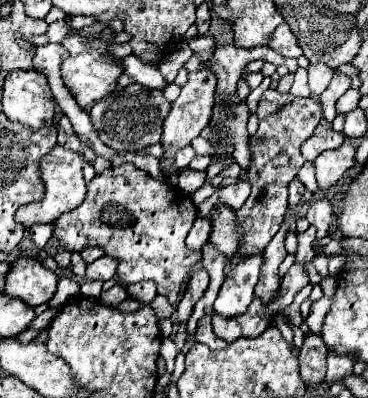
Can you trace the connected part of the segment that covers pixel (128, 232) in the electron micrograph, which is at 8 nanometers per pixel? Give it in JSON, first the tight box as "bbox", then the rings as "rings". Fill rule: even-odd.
{"bbox":[55,164,201,304],"rings":[[[123,164],[105,172],[115,174],[95,176],[91,184],[87,184],[87,196],[83,204],[55,220],[55,236],[69,252],[81,252],[87,246],[99,246],[107,256],[117,256],[117,276],[123,284],[129,286],[143,280],[153,280],[159,286],[159,294],[165,294],[171,304],[177,304],[183,286],[189,282],[191,270],[201,260],[199,252],[191,252],[185,246],[185,238],[197,214],[191,196],[185,196],[182,191],[179,191],[179,195],[177,190],[173,191],[175,187],[153,180],[147,172],[133,164]],[[109,208],[119,212],[111,216],[117,218],[117,222],[121,218],[119,224],[105,222],[105,212]]]}

